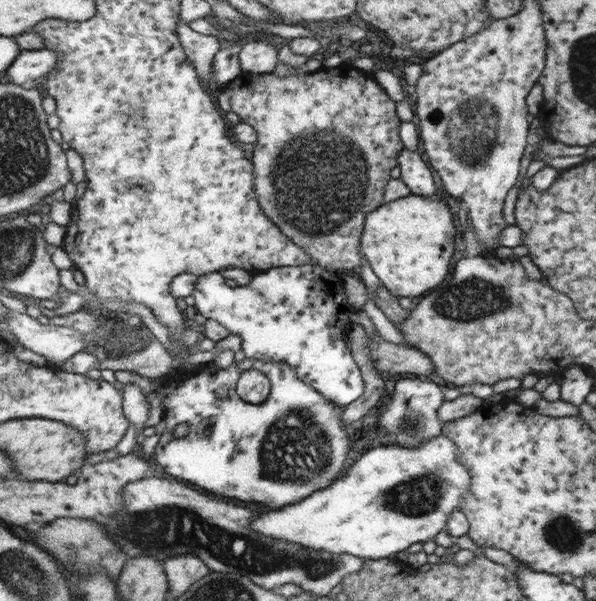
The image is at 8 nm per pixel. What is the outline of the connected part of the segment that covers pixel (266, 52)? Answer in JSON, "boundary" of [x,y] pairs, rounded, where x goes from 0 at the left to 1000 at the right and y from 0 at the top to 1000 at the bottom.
{"boundary":[[[406,68],[399,82],[399,105],[411,121],[451,121],[466,105],[465,78],[445,68]]]}

